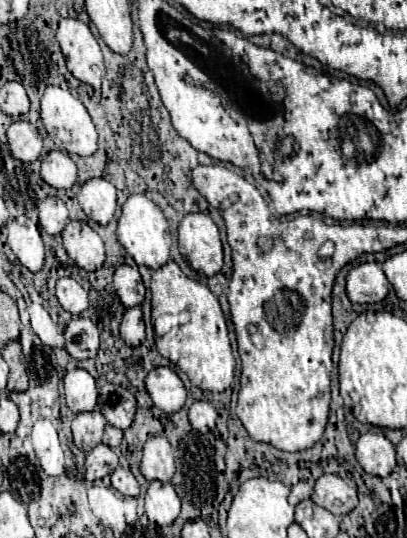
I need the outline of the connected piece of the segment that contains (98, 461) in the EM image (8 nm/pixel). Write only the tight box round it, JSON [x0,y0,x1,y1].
[85,445,119,481]

